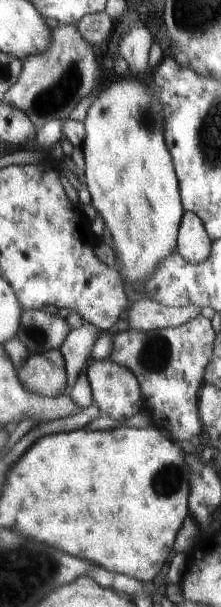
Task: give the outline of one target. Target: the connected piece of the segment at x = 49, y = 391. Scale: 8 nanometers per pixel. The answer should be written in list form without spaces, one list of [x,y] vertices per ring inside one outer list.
[[[62,352],[29,354],[28,359],[16,367],[20,381],[28,391],[44,397],[55,398],[66,387],[66,369]]]

